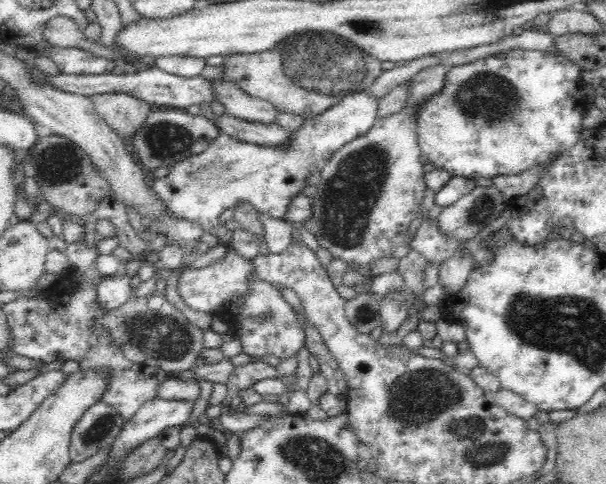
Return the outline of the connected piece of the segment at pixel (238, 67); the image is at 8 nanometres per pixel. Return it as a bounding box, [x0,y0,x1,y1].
[219,32,381,119]

